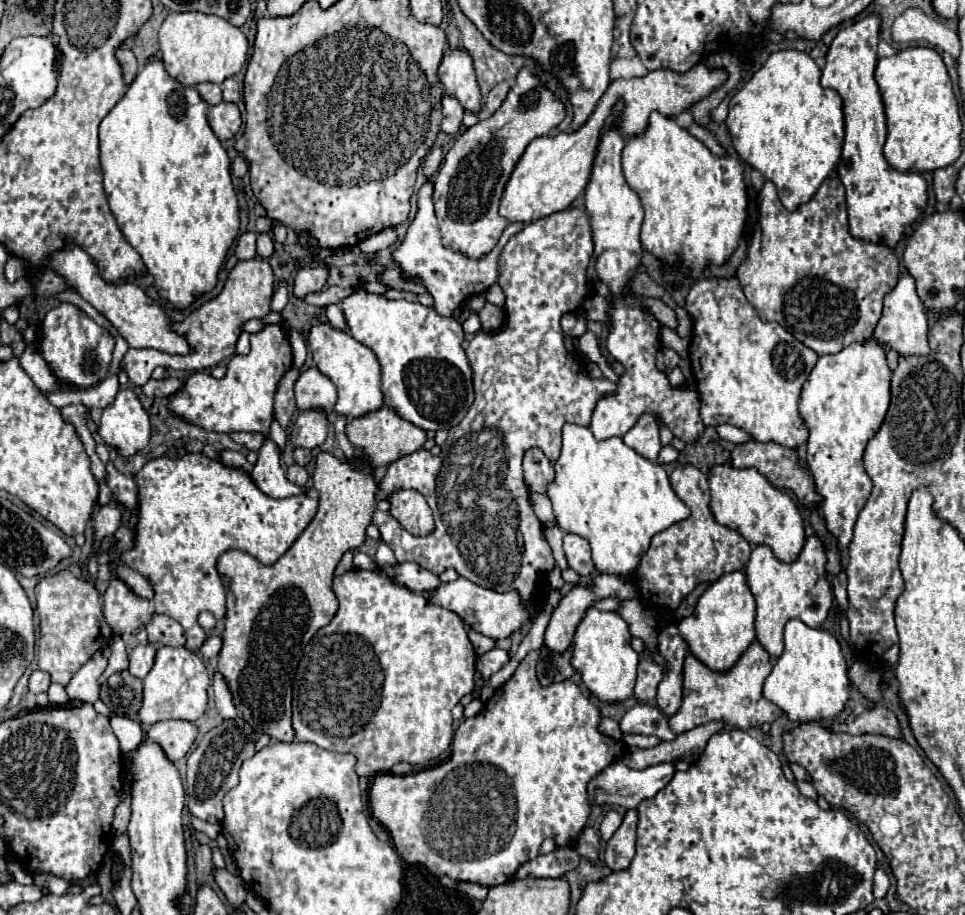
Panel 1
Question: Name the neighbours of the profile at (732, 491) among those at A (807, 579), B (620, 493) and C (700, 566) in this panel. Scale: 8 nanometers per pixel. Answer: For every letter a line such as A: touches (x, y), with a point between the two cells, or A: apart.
A: touches (776, 556)
B: apart
C: touches (718, 521)

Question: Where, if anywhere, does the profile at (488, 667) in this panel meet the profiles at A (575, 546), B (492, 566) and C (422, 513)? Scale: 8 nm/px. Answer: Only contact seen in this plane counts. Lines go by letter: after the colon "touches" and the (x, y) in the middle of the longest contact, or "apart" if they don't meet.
A: apart
B: apart
C: apart

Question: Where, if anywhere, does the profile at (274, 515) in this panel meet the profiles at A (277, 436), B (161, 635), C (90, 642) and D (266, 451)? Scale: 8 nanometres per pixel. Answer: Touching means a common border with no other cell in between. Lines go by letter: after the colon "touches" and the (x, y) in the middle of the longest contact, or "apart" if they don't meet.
A: apart
B: touches (174, 620)
C: touches (103, 614)
D: touches (268, 494)

